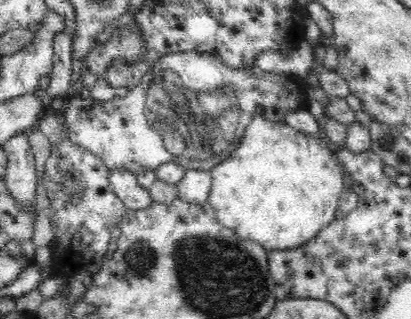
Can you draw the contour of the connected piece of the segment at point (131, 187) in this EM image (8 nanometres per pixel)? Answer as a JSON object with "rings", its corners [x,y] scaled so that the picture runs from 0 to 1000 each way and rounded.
{"rings":[[[302,530],[270,536],[268,549],[273,596],[314,658],[350,655],[372,633],[363,589],[341,586],[331,552],[331,542]]]}

